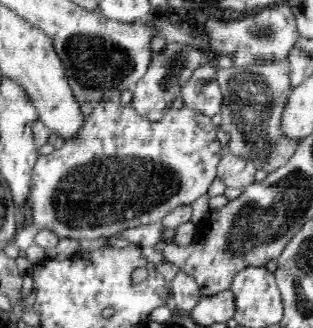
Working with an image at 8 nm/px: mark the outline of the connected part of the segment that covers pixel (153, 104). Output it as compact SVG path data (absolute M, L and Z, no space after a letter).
M167 42L161 52L154 52L144 76L136 82L132 89L133 101L130 104L141 117L152 122L159 121L171 109L172 102L180 97L180 88L190 80L196 66L209 63L206 53L190 45Z

